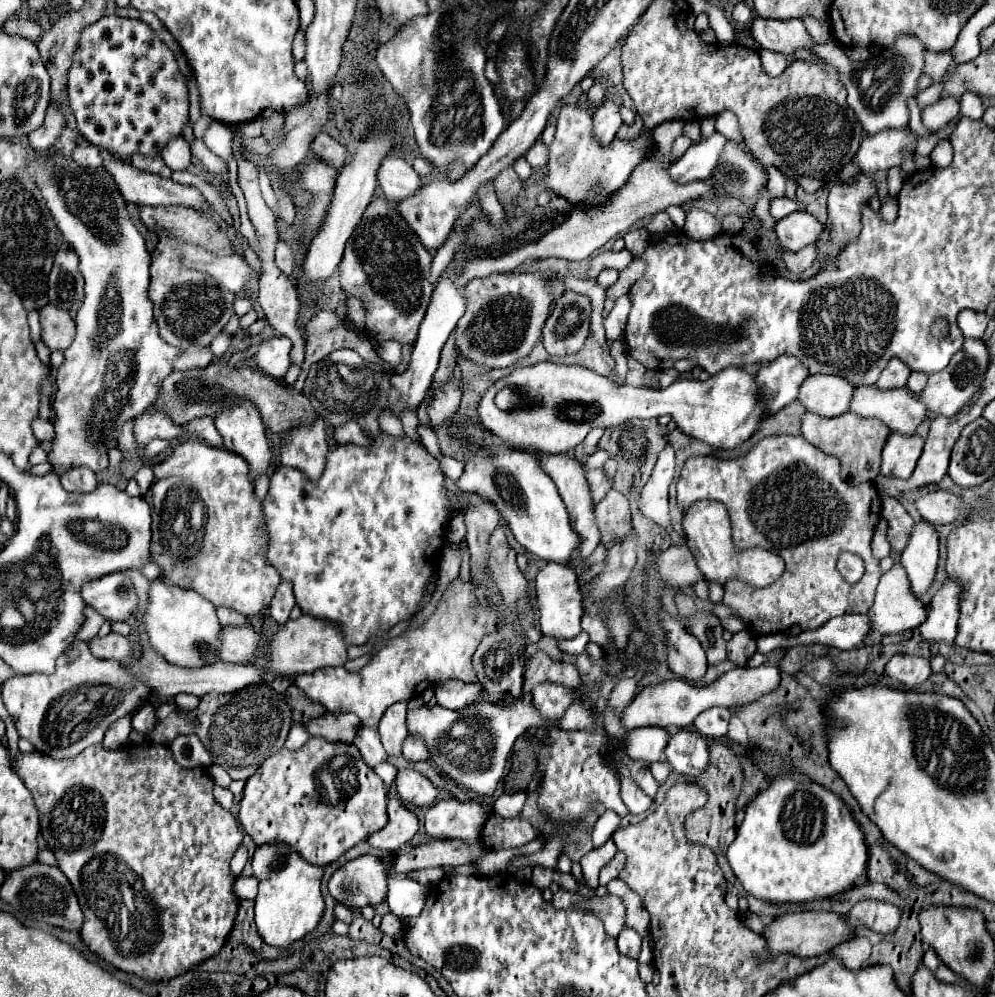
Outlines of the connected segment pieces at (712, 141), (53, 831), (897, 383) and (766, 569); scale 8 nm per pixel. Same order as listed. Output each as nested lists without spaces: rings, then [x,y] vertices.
[[[715,133],[707,141],[691,145],[685,155],[671,163],[669,175],[677,183],[691,183],[699,179],[709,179],[719,155],[723,151],[723,135]]]
[[[97,743],[95,747],[87,747],[87,751],[81,751],[79,755],[71,759],[51,759],[39,751],[19,751],[13,767],[17,775],[25,781],[27,789],[33,793],[37,811],[39,811],[39,823],[41,833],[47,841],[47,847],[55,853],[57,865],[71,881],[79,905],[83,909],[83,925],[81,925],[81,939],[83,943],[97,953],[103,961],[115,965],[117,969],[125,973],[135,973],[147,981],[169,981],[177,975],[183,975],[193,965],[213,957],[219,953],[219,949],[225,945],[235,917],[239,909],[239,899],[233,893],[235,875],[231,873],[231,857],[237,851],[239,843],[243,841],[243,831],[239,827],[239,821],[233,817],[231,811],[223,809],[217,801],[213,801],[213,779],[207,769],[185,769],[179,763],[175,763],[173,753],[167,745],[161,743],[141,743],[141,745],[129,745],[121,747],[117,751],[105,749],[103,743]]]
[[[891,359],[887,367],[881,371],[881,377],[877,379],[877,387],[891,389],[891,387],[905,387],[909,379],[909,367],[905,363],[899,363],[899,359]]]
[[[697,501],[691,505],[691,509],[683,517],[685,537],[689,541],[689,549],[697,559],[699,569],[703,571],[707,581],[725,585],[731,579],[739,579],[751,587],[767,587],[771,585],[785,569],[783,559],[767,549],[753,547],[739,551],[733,543],[731,535],[731,521],[727,515],[727,509],[717,501]]]

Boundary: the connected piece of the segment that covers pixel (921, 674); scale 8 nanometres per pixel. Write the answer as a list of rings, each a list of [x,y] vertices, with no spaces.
[[[893,655],[885,665],[885,675],[897,679],[909,689],[915,689],[931,675],[931,665],[929,665],[929,659],[925,657]]]

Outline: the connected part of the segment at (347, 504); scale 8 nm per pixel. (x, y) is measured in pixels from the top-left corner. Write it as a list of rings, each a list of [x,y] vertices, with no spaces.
[[[387,435],[377,437],[375,445],[371,445],[371,447],[339,445],[335,449],[331,449],[327,455],[325,473],[321,475],[319,481],[309,481],[297,469],[289,469],[289,467],[277,469],[271,475],[271,487],[265,497],[265,519],[267,519],[267,533],[269,533],[267,557],[271,561],[271,565],[279,571],[281,579],[293,581],[295,599],[297,599],[297,605],[303,609],[303,613],[311,613],[315,617],[323,617],[327,621],[339,623],[345,631],[349,645],[365,645],[371,637],[375,637],[375,635],[379,637],[383,631],[389,631],[393,625],[397,625],[399,621],[413,615],[415,609],[421,607],[421,601],[425,597],[425,585],[435,571],[433,553],[441,551],[441,543],[443,543],[443,537],[445,537],[445,531],[449,525],[449,517],[451,517],[451,503],[445,495],[443,479],[445,479],[445,475],[439,467],[439,461],[433,455],[429,455],[423,447],[419,447],[413,439],[387,437]]]

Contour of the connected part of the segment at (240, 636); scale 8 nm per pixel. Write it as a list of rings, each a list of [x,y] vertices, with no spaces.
[[[225,625],[219,633],[219,657],[227,663],[253,663],[259,657],[261,637],[245,625]]]

